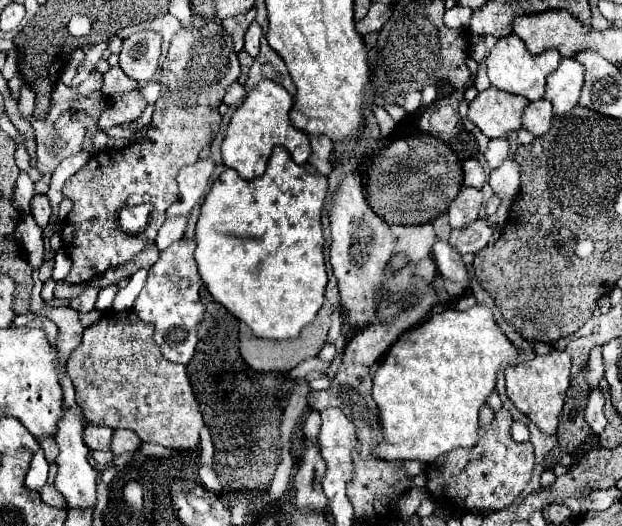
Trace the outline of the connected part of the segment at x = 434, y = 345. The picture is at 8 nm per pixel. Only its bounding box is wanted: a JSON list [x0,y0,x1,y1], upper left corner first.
[373,305,519,463]

